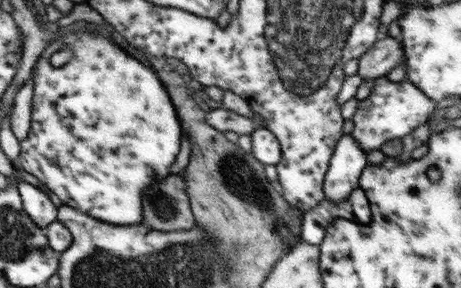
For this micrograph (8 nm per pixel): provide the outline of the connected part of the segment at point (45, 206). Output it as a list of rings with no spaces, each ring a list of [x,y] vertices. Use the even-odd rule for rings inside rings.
[[[23,180],[18,182],[18,190],[24,200],[26,214],[29,214],[38,226],[44,228],[57,220],[57,207],[44,191]]]

